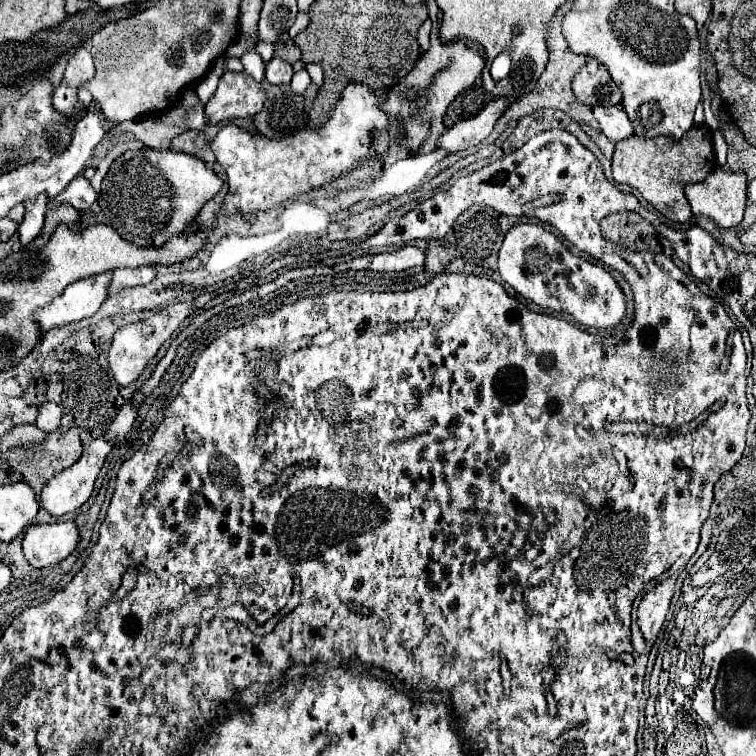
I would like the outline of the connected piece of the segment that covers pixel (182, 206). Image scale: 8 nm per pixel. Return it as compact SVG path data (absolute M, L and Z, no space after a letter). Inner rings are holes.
M152 148L128 150L112 164L110 172L106 174L98 204L104 212L104 222L110 224L124 240L136 246L164 246L170 240L170 236L182 234L196 220L202 206L208 200L212 200L222 190L222 186L224 182L216 176L216 172L196 156Z

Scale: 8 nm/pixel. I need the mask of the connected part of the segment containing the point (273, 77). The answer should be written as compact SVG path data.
M272 58L266 64L266 82L270 84L290 84L292 80L292 66L282 58Z

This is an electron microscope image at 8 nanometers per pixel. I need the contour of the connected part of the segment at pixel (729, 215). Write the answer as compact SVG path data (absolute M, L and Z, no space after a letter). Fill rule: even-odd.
M716 168L714 172L708 174L708 178L702 184L688 184L684 192L692 206L694 216L706 216L720 228L734 228L742 222L746 208L746 174Z

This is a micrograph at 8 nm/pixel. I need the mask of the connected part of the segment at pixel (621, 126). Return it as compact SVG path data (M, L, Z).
M596 106L594 118L610 142L620 142L632 136L632 124L620 106Z

